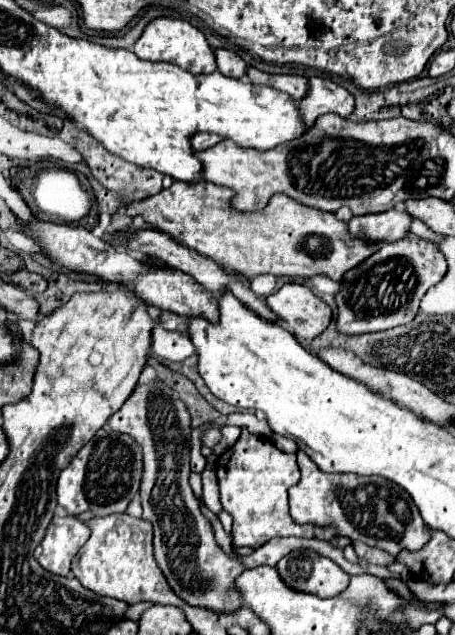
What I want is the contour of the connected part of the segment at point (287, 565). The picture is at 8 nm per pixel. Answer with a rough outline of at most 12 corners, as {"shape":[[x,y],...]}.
{"shape":[[306,549],[280,559],[288,587],[336,597],[350,575],[334,561]]}

